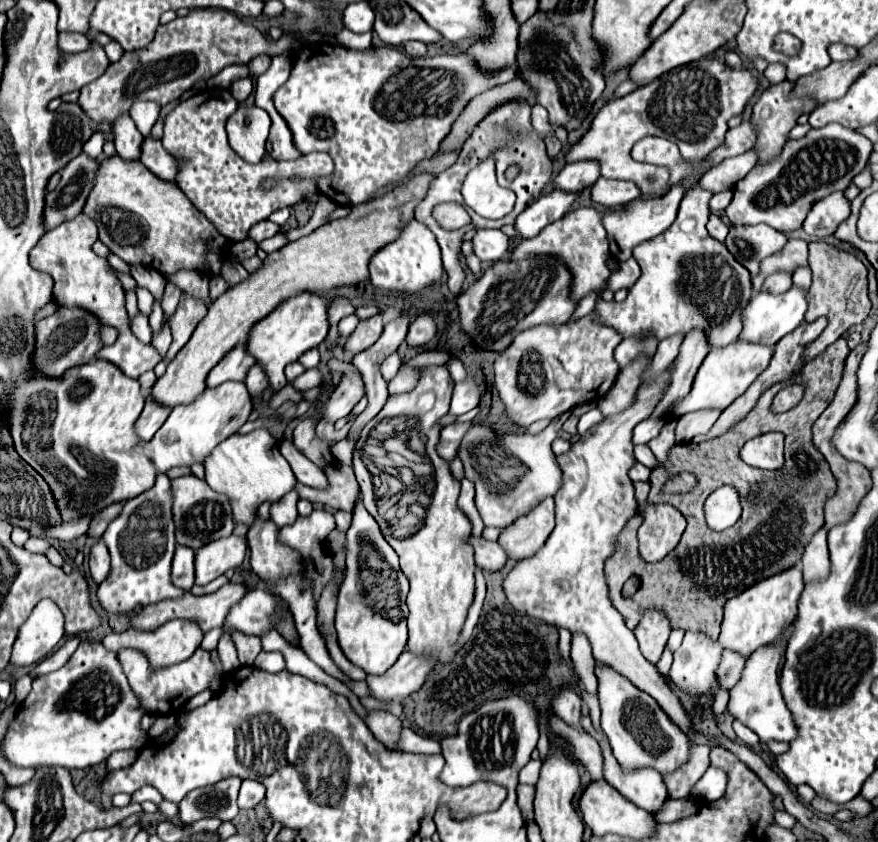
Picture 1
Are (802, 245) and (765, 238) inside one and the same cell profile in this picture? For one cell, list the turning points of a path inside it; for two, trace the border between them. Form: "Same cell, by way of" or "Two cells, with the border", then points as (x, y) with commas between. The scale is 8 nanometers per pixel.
Two cells, with the border (751, 277), (758, 275), (762, 260), (782, 251), (789, 238)

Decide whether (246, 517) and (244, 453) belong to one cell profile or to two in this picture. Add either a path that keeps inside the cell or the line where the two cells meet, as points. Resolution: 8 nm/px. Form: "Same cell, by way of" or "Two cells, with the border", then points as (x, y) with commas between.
Same cell, by way of (255, 468)

